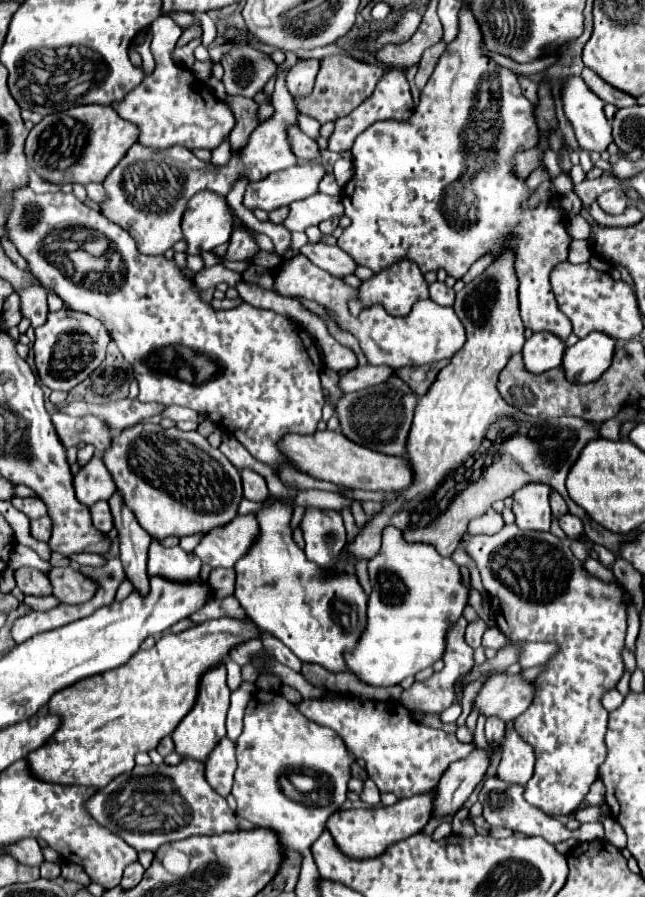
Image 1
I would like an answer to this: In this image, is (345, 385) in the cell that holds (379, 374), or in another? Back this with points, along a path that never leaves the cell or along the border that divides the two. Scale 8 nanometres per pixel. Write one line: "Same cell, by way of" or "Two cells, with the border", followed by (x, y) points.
Same cell, by way of (374, 380)

